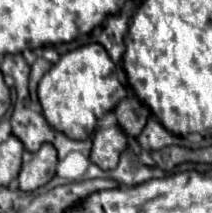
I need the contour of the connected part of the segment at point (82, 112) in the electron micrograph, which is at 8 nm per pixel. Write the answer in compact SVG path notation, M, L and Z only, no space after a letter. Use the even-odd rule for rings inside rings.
M89 44L65 52L57 64L39 82L39 102L47 122L73 140L87 140L97 120L113 110L125 96L127 86L119 78L117 64L109 58L101 44Z

